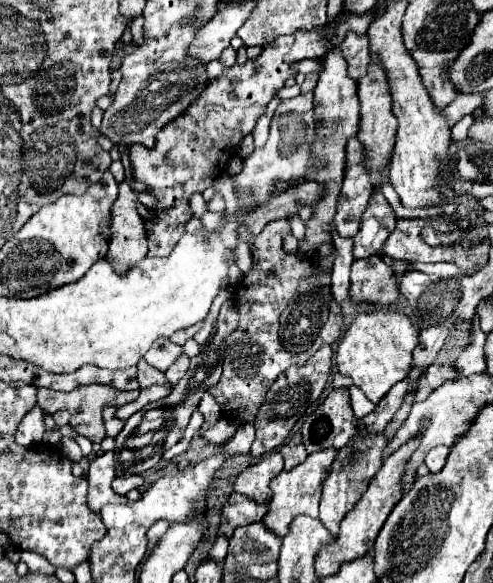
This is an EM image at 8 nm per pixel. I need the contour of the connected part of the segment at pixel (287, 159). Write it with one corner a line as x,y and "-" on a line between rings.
313,93
307,95
297,95
293,99
281,101
273,121
271,121
271,135
269,141
263,149
255,149
251,157
247,157
247,167
243,167
243,171
235,177
237,185
239,185
239,193
237,197
241,197
241,193
245,191
245,187
251,187
257,203
265,203
265,199
271,197
271,187
273,187
273,179
283,179
289,181
291,177
297,177
299,181
305,179
305,167
309,163
309,147
313,143
315,137
315,125
313,125

